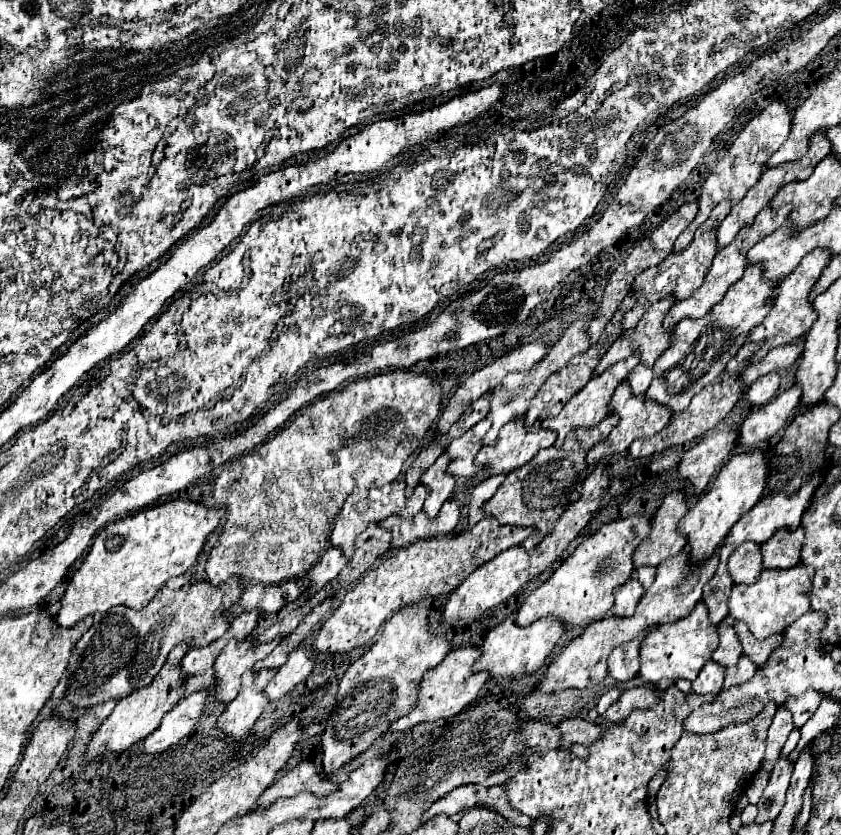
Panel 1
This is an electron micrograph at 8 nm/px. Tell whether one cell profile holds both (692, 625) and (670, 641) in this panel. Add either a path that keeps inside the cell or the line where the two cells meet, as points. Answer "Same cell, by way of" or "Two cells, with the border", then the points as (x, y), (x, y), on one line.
Same cell, by way of (670, 640)

